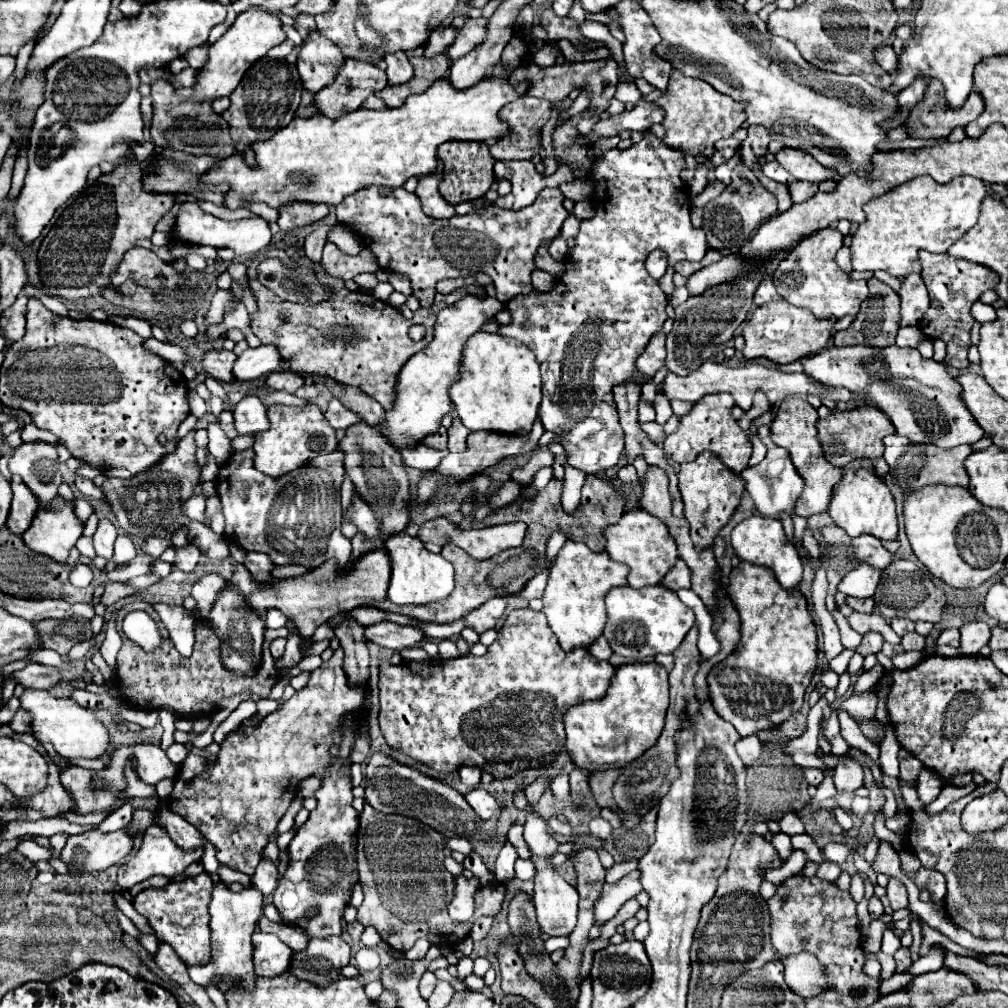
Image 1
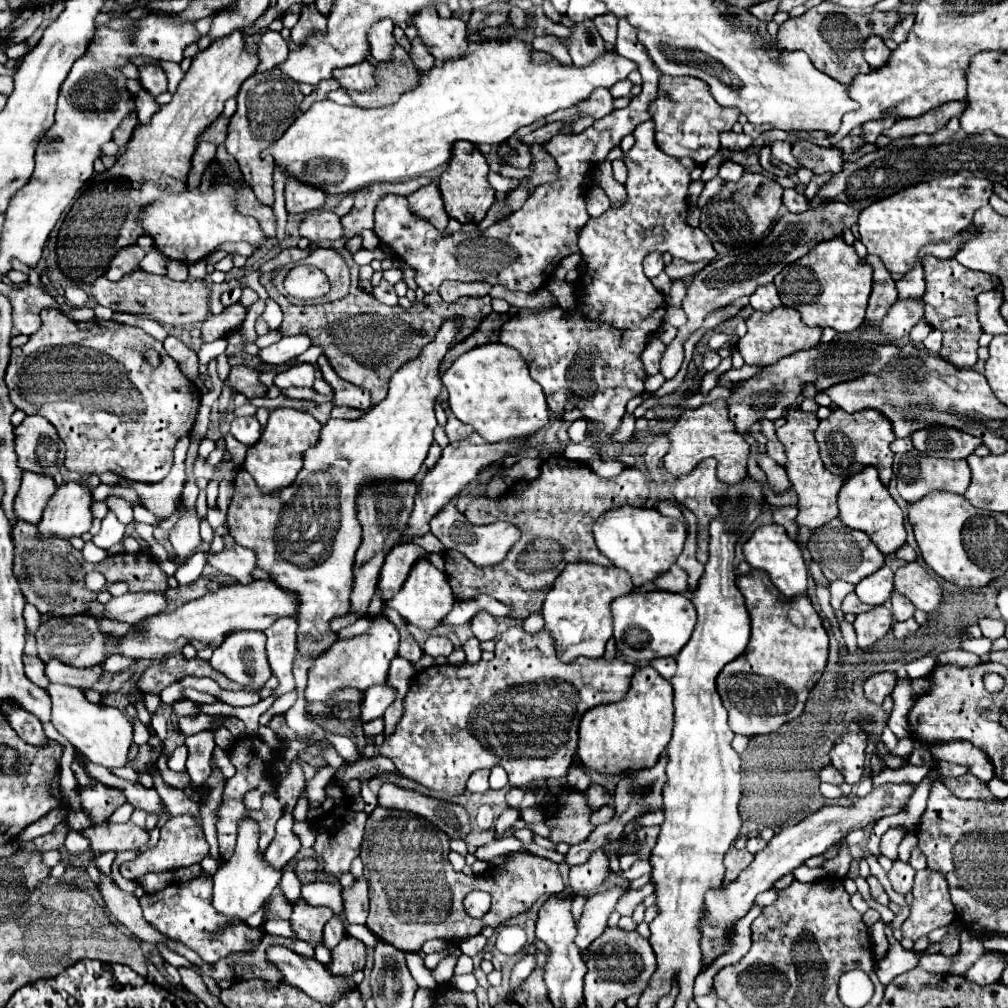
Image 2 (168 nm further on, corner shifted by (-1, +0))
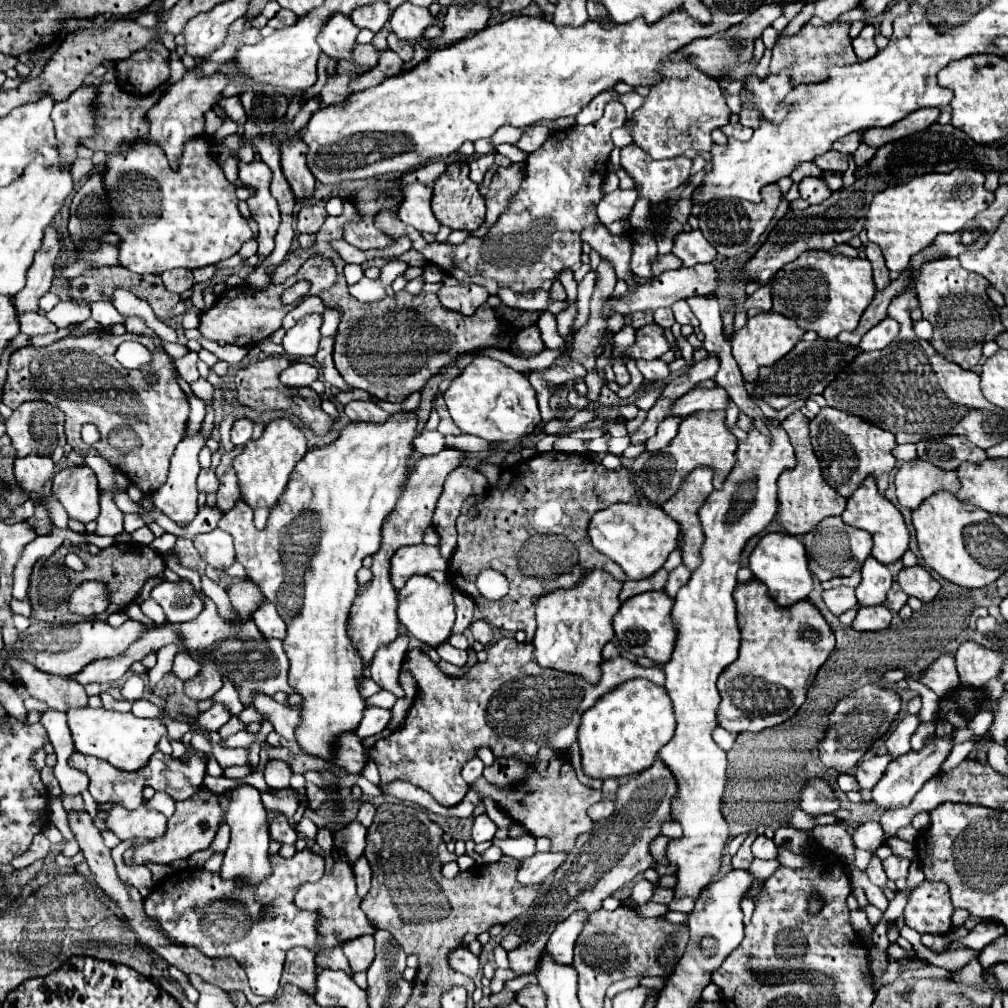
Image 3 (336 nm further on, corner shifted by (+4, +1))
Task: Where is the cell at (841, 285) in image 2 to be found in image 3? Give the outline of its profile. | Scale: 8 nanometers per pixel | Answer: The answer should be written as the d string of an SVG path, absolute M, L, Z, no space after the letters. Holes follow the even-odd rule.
M806 251L782 267L770 281L774 311L794 319L804 331L816 331L820 339L836 339L842 331L854 331L864 309L874 299L872 263L828 251Z

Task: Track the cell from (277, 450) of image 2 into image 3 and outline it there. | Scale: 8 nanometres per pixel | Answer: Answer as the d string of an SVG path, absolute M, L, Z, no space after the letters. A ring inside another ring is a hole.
M276 419L266 425L258 441L252 441L250 445L246 445L242 453L234 459L234 469L238 473L238 485L240 485L240 497L246 499L246 503L252 507L254 523L258 529L266 527L270 509L276 505L276 501L284 493L294 465L300 461L300 457L306 451L308 451L308 445L306 445L304 433L288 419Z

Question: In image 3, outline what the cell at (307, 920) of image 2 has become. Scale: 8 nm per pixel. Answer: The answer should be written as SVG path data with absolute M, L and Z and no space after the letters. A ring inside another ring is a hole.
M312 849L296 851L292 859L282 859L280 855L272 855L270 859L272 875L264 883L260 883L260 887L232 887L232 883L224 883L220 879L220 873L186 871L186 877L172 875L162 885L156 885L152 893L144 899L146 915L152 917L168 937L174 937L184 945L198 947L210 957L234 957L240 965L248 969L250 989L256 995L264 997L274 997L284 965L284 955L288 949L300 945L318 953L322 947L322 935L316 927L318 913L298 909L294 905L294 895L300 889L300 885L308 881L318 881L324 875L324 859L316 855Z

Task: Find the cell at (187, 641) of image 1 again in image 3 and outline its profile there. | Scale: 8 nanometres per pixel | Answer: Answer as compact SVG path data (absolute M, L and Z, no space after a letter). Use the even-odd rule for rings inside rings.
M223 677L223 686L221 689L218 689L210 699L214 701L214 705L216 705L216 703L225 705L226 709L228 709L232 715L238 715L245 707L241 703L233 683L226 677Z

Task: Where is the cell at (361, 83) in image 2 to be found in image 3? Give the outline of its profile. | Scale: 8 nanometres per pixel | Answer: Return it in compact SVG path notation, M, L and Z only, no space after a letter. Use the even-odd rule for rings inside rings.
M334 15L328 25L324 27L324 31L320 33L320 47L326 55L330 55L332 59L352 59L354 47L356 47L356 35L360 33L360 29L356 25L350 23L350 17L346 15Z

